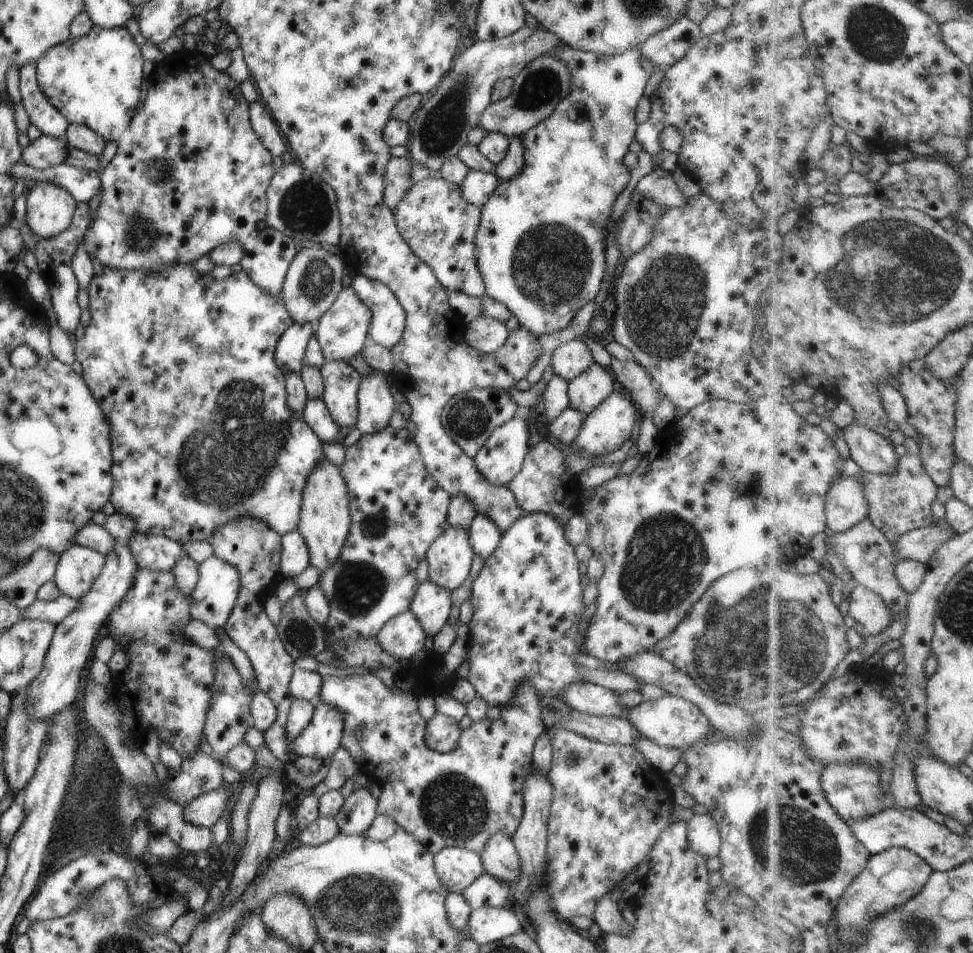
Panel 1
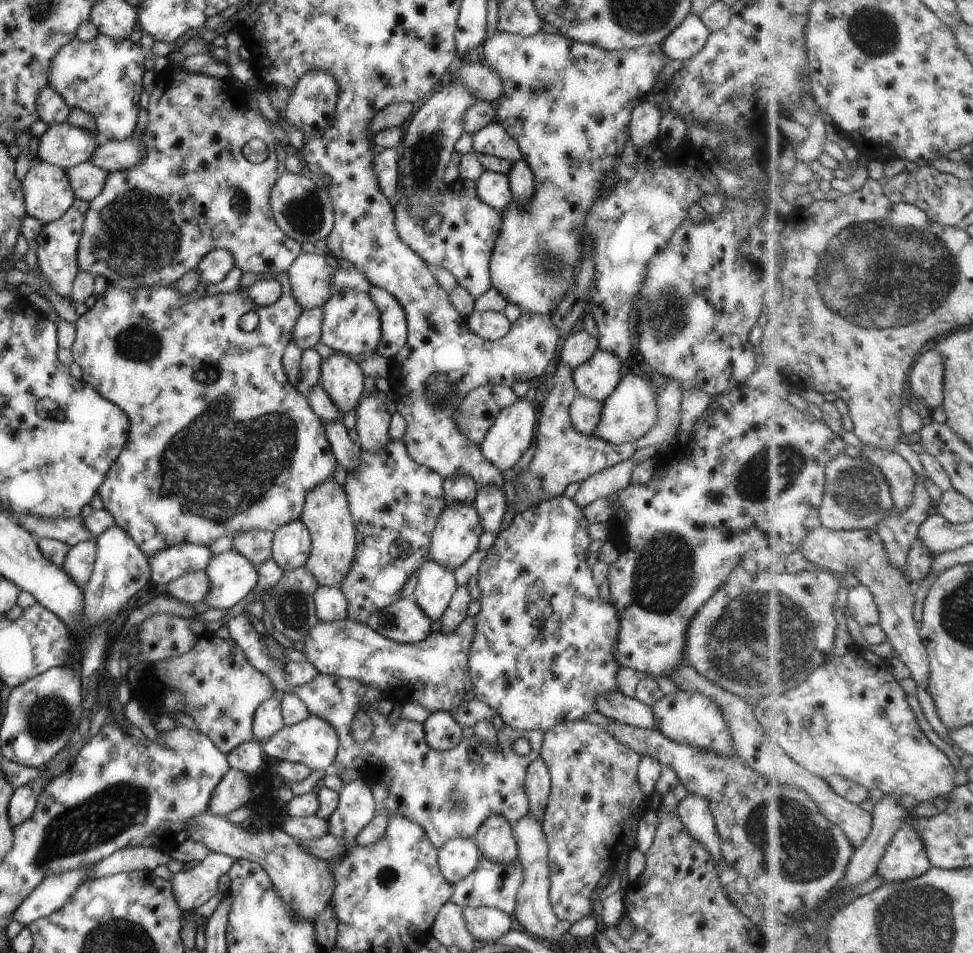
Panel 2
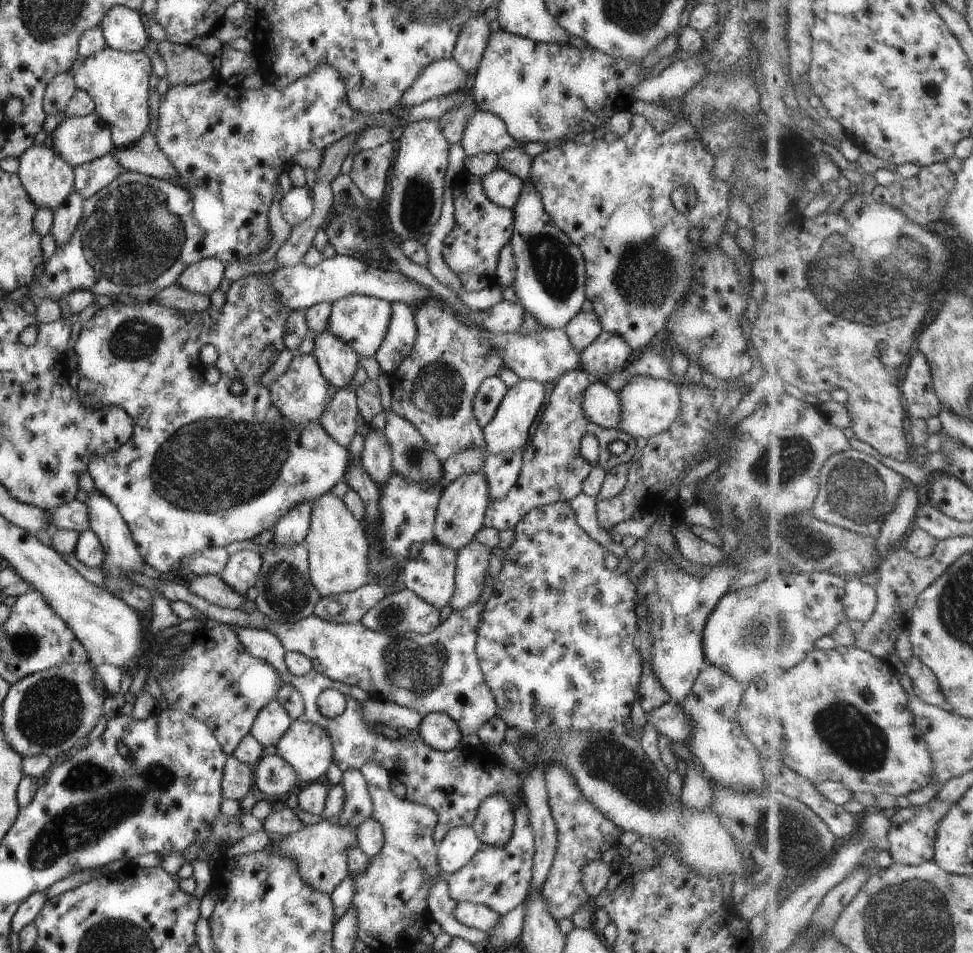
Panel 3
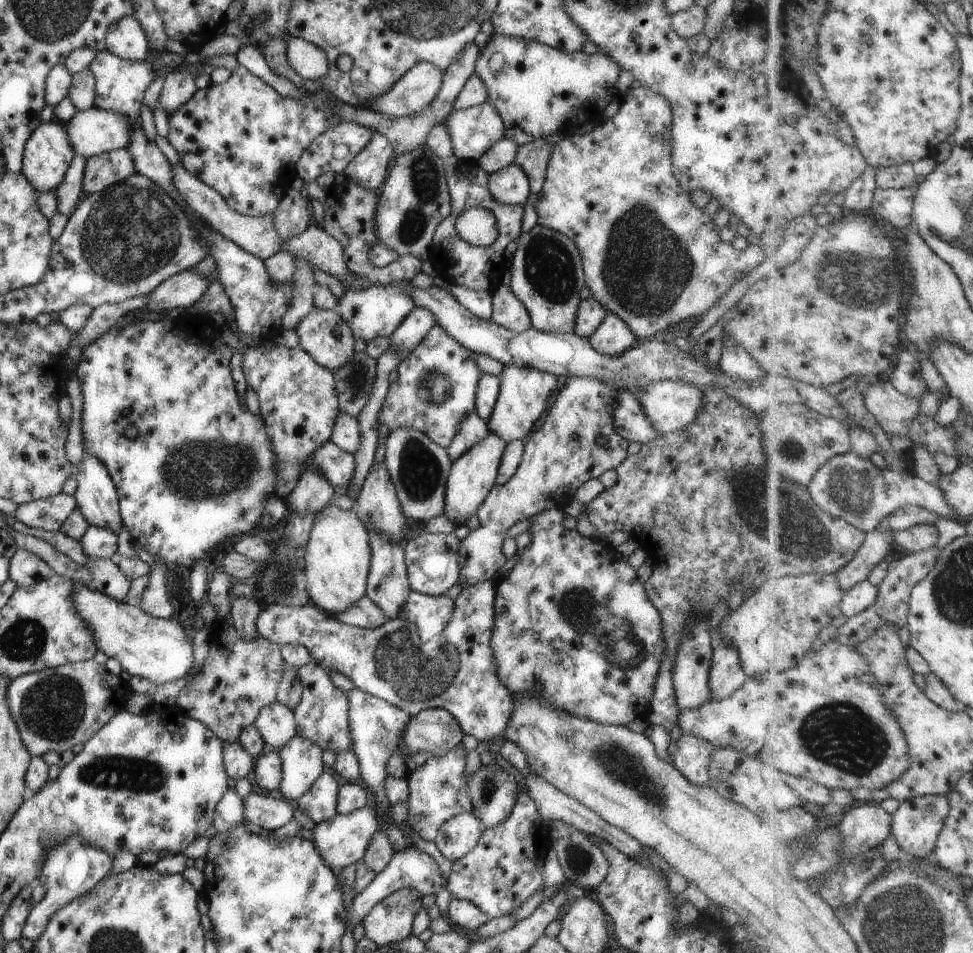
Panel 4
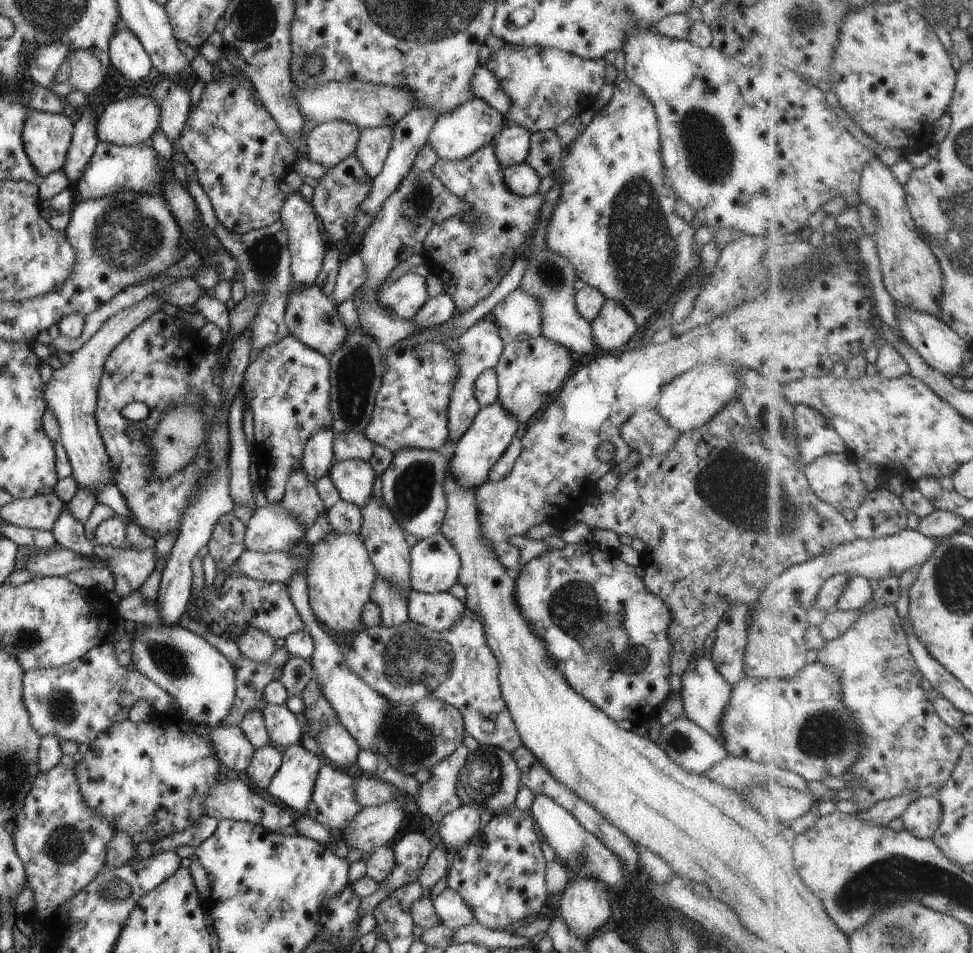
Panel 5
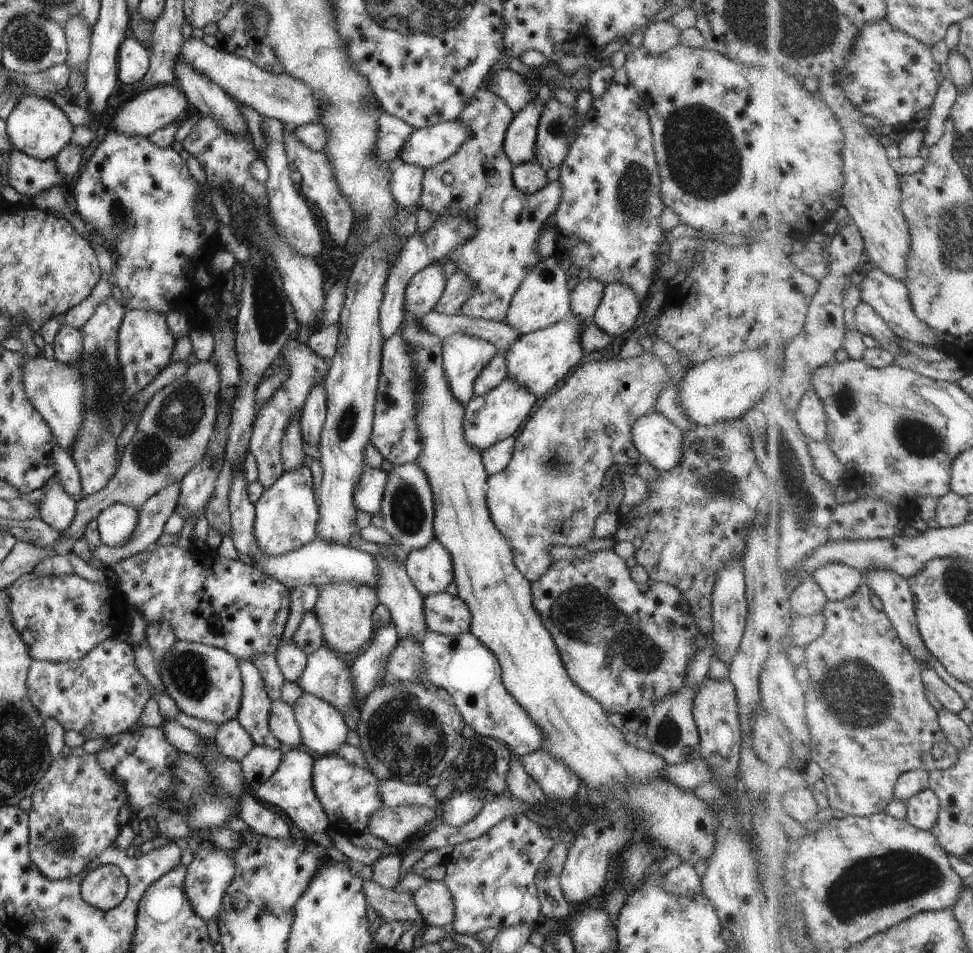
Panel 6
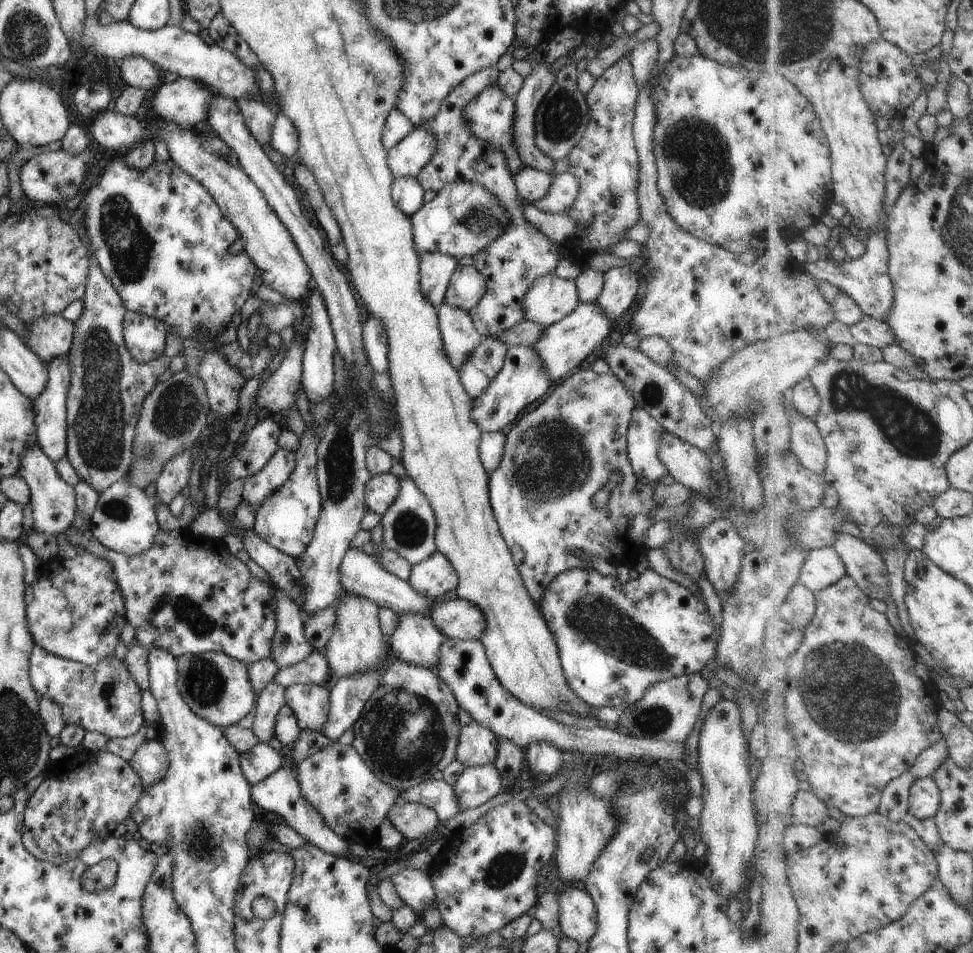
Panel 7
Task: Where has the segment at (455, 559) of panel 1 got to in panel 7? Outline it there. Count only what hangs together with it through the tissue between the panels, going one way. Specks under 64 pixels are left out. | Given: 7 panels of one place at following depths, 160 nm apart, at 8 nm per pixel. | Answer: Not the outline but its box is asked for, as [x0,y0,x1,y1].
[471,344,551,432]

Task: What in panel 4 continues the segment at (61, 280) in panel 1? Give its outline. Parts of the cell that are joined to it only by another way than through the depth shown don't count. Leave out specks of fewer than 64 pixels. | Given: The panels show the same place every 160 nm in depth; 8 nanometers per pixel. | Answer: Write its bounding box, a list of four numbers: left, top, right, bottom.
[54,154,86,217]

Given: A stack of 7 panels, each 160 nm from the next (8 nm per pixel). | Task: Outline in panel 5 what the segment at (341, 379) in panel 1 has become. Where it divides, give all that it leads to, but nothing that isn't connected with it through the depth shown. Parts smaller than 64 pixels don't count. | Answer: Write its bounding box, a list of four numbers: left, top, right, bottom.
[283,286,348,358]

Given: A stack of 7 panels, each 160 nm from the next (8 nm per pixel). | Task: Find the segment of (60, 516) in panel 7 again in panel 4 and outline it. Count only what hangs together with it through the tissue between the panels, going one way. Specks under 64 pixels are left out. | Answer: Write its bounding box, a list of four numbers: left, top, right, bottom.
[85,559,130,600]

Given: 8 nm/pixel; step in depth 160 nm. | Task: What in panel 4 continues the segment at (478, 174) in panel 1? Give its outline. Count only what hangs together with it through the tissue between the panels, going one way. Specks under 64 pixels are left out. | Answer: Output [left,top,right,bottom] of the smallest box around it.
[487,163,530,205]

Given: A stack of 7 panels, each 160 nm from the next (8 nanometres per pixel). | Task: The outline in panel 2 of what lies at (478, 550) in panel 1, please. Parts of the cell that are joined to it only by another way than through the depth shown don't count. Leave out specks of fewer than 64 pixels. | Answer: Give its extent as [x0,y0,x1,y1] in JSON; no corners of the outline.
[472,484,507,536]

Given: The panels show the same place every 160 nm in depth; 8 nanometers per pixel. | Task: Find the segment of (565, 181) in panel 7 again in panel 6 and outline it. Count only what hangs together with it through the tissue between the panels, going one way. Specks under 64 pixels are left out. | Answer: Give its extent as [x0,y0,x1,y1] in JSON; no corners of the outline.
[418,85,562,321]

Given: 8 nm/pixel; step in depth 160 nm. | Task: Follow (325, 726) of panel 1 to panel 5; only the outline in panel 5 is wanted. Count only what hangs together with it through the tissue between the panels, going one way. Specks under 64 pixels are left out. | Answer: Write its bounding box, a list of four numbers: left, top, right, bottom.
[265,743,322,816]

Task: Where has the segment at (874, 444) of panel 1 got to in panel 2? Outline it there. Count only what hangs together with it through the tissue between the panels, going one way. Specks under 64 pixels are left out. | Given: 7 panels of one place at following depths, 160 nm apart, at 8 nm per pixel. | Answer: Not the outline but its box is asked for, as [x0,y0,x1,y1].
[860,445,918,514]

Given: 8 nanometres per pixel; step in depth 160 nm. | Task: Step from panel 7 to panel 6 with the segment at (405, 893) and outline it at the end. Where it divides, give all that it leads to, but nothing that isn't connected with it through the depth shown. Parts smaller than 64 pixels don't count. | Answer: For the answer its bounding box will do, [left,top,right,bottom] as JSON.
[412,880,454,927]

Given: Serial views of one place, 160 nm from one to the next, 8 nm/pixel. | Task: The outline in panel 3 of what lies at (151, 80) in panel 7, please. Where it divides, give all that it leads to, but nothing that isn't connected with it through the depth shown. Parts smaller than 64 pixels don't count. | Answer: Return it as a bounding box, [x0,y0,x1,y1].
[98,6,151,53]

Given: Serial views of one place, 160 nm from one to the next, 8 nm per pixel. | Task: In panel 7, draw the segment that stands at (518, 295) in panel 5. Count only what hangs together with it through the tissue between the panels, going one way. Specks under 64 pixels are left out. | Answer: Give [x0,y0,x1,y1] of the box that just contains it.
[521,273,579,328]

